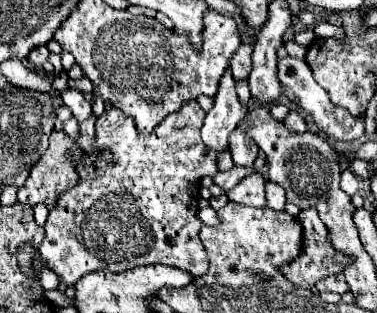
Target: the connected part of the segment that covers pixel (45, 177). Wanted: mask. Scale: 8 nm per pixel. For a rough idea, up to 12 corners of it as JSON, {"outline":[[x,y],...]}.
{"outline":[[64,131],[50,133],[50,145],[30,171],[18,201],[56,205],[78,183],[64,159],[80,151]]}

